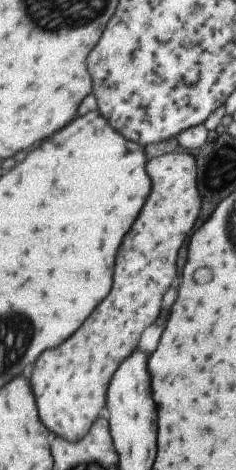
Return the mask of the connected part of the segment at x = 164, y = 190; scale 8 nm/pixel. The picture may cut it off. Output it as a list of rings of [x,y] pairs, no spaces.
[[[178,148],[147,159],[145,171],[150,178],[150,192],[118,248],[112,290],[74,336],[70,336],[60,348],[46,350],[38,356],[28,380],[40,422],[48,432],[68,442],[76,442],[88,432],[90,424],[98,418],[100,408],[104,408],[106,386],[112,372],[138,344],[140,332],[158,318],[162,296],[176,278],[178,250],[198,218],[201,198],[191,152]]]

